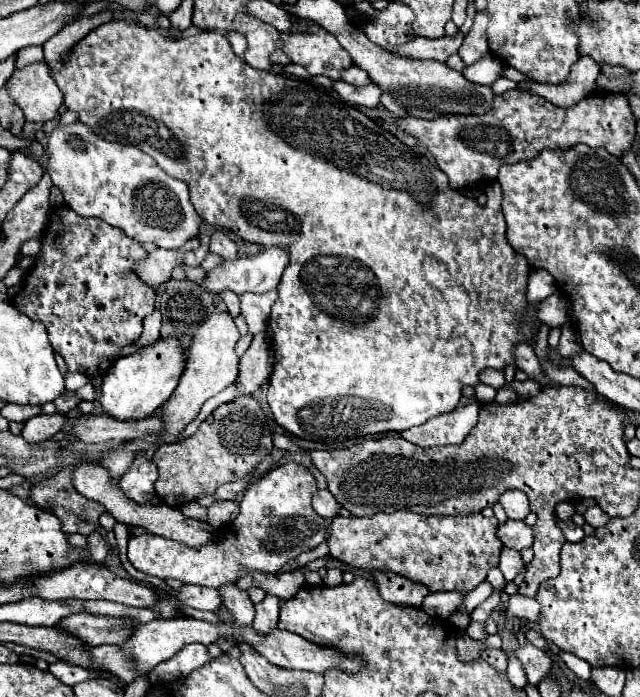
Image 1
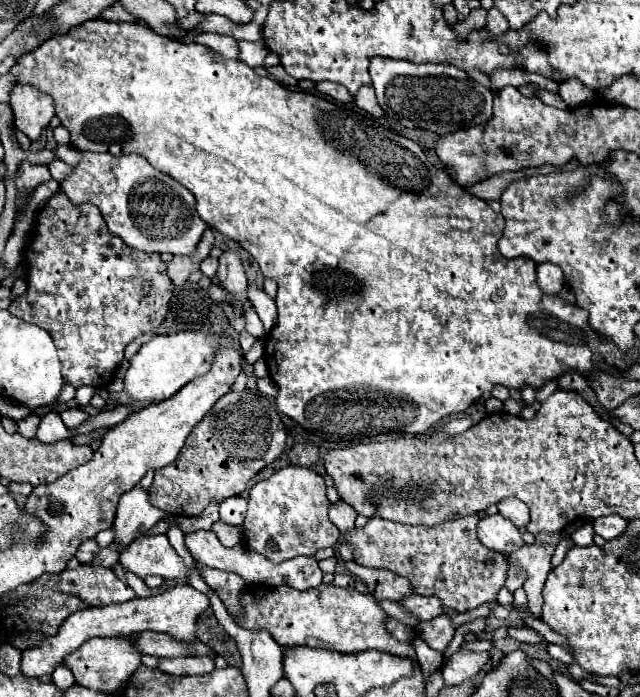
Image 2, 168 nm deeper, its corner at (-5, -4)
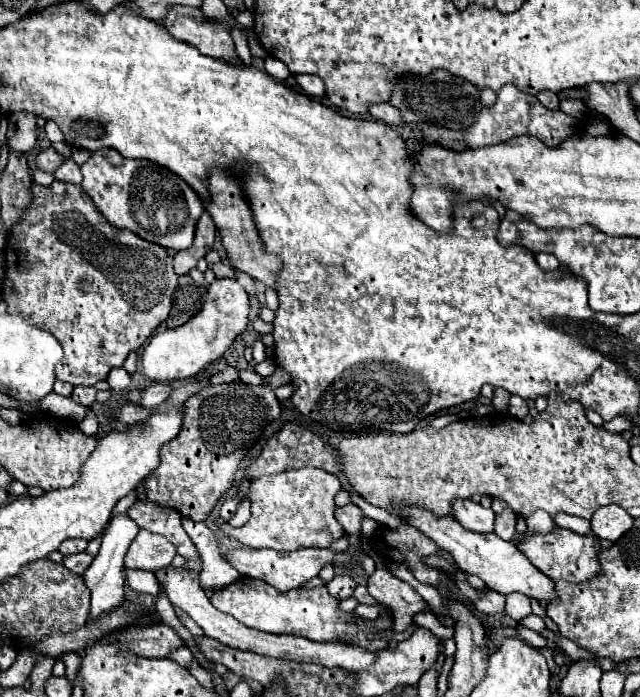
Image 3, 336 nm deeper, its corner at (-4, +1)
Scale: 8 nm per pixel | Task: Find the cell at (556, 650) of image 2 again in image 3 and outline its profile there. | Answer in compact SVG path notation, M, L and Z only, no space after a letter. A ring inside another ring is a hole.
M521 623L517 625L517 633L519 633L519 637L521 637L525 643L529 643L529 645L533 645L533 647L537 647L537 649L543 649L543 647L545 647L545 639L543 639L539 633L523 627Z

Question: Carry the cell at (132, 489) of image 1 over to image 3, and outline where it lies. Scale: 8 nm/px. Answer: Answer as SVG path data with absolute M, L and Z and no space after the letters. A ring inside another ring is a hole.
M125 513L119 517L113 517L109 521L109 527L103 535L99 553L93 559L93 563L87 567L87 571L83 573L83 581L85 581L87 589L91 591L91 609L89 609L87 619L99 619L99 615L107 615L107 611L111 611L111 607L119 607L119 603L123 603L123 587L125 587L123 557L137 533L139 533L139 527Z

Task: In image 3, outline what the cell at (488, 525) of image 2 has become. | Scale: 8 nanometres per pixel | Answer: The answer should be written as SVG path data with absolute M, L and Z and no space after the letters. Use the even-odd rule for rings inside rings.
M455 499L455 505L451 509L451 515L467 529L477 533L491 533L495 513L491 509L481 507L479 503L473 503L471 499Z

